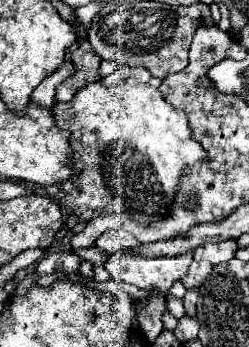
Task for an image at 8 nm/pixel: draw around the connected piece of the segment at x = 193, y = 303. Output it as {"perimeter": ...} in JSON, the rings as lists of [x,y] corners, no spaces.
{"perimeter":[[[189,289],[183,297],[183,305],[185,305],[185,315],[187,317],[195,317],[197,315],[197,297],[199,297],[199,291],[197,289]]]}

